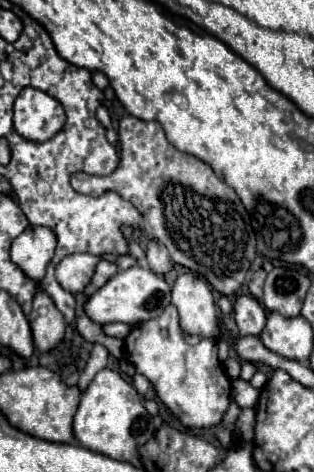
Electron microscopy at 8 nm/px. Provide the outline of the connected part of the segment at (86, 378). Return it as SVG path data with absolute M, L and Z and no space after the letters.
M101 344L93 346L89 362L87 362L87 366L85 366L85 370L81 372L81 378L79 378L79 388L81 390L85 390L87 384L95 378L95 374L107 366L107 356L109 356L109 352Z

